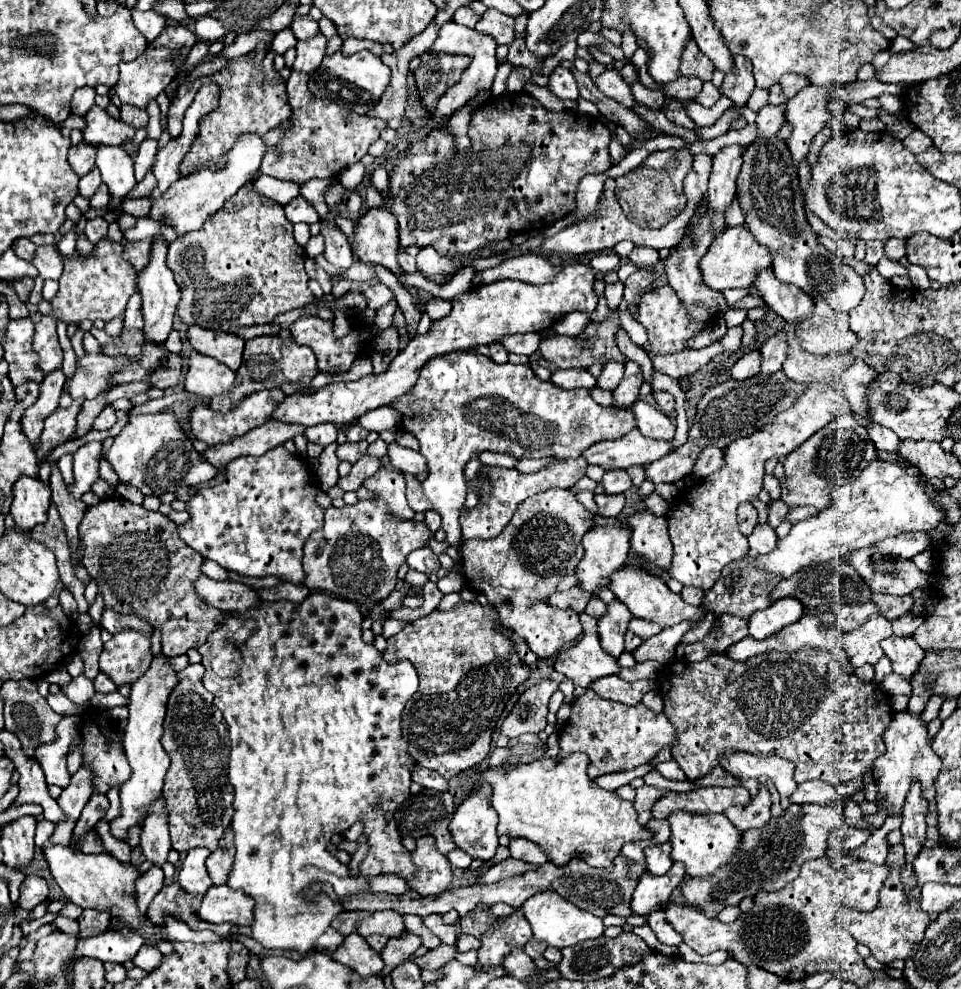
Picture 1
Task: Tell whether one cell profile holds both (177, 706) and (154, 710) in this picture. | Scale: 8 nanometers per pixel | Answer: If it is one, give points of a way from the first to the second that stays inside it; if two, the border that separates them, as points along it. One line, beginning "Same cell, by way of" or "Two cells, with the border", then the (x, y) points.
Two cells, with the border (165, 749), (160, 739), (164, 732), (163, 722), (166, 716), (168, 695), (171, 693), (172, 687), (175, 687), (178, 682), (178, 673)

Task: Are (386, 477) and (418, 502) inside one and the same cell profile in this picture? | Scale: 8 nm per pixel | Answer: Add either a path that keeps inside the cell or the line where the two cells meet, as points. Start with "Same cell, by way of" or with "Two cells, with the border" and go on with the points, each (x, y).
Two cells, with the border (405, 475), (407, 502), (416, 513)

